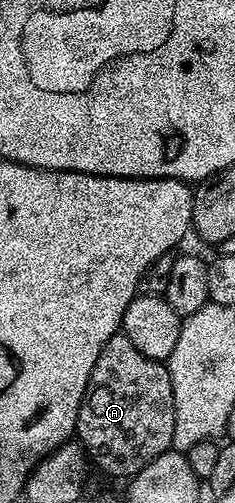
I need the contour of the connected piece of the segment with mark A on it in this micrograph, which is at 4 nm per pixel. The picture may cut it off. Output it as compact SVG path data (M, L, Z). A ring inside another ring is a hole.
M116 335L108 339L100 359L96 359L96 367L92 367L78 412L76 437L89 460L114 477L135 477L156 455L173 446L175 423L169 368L161 361L140 355L127 337Z

